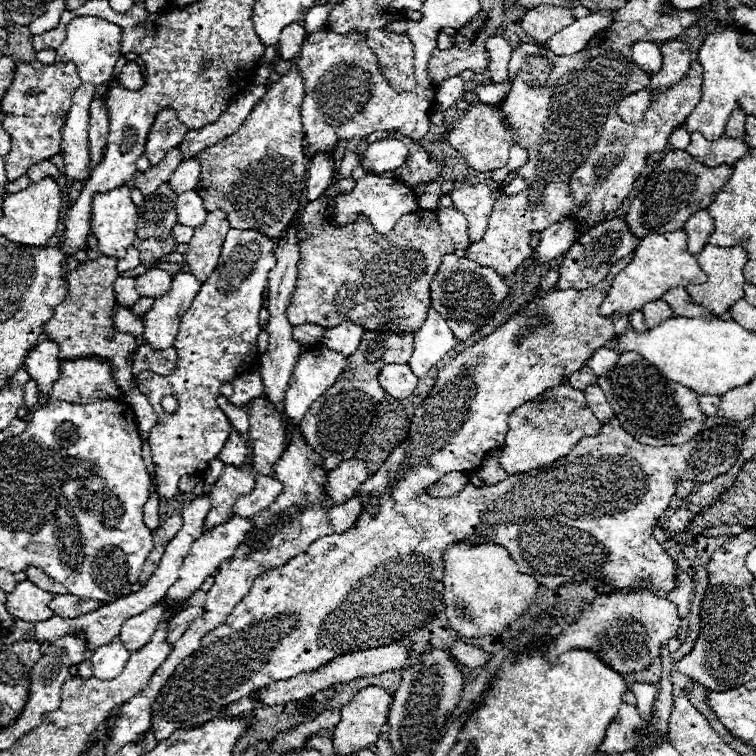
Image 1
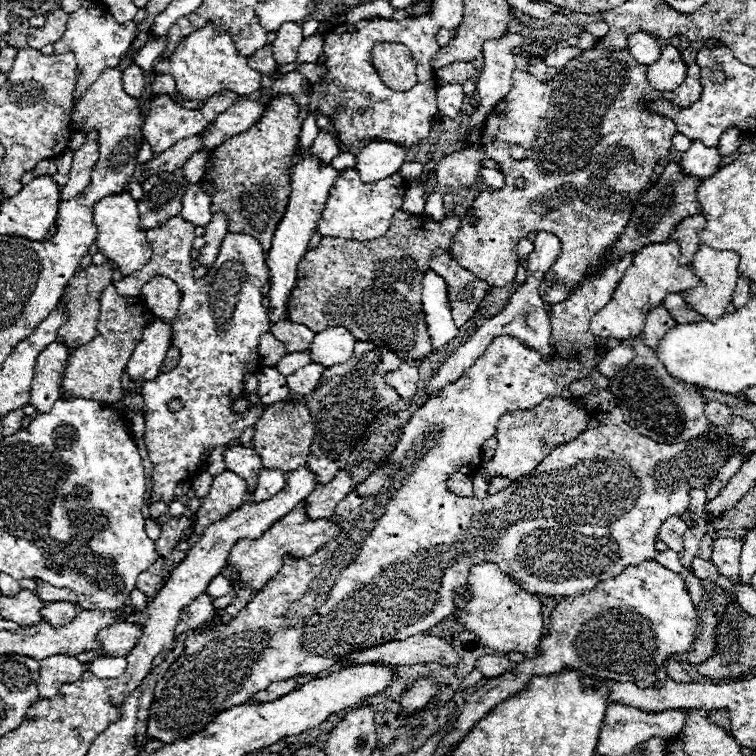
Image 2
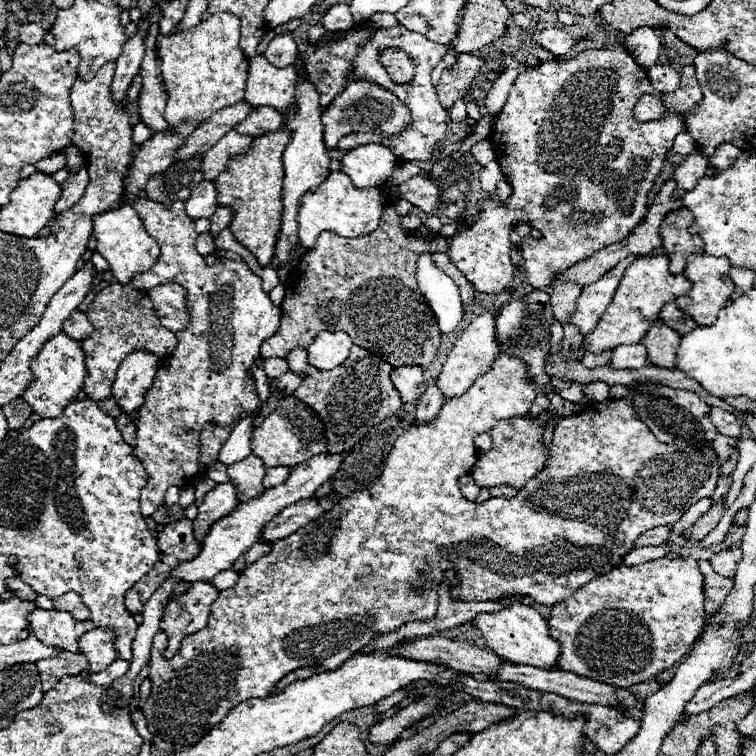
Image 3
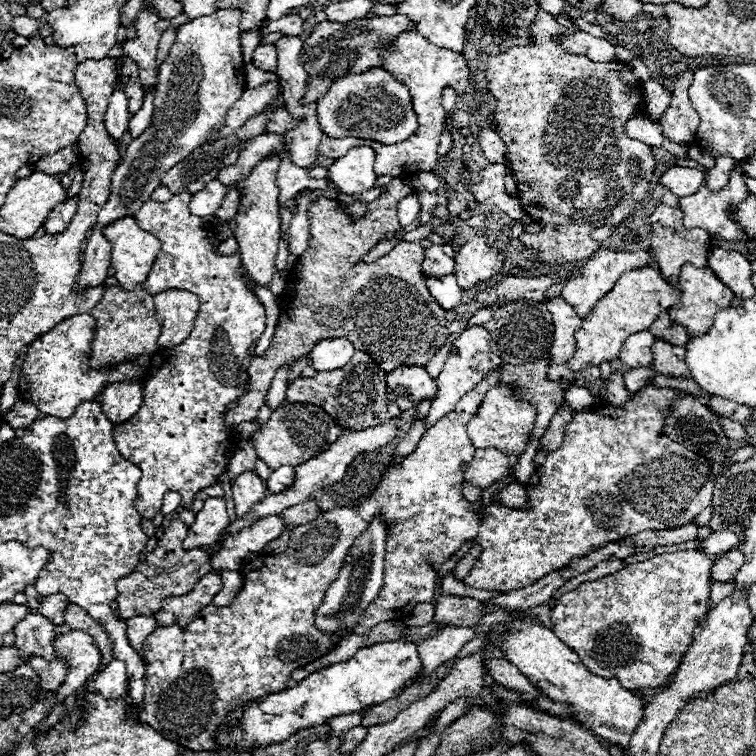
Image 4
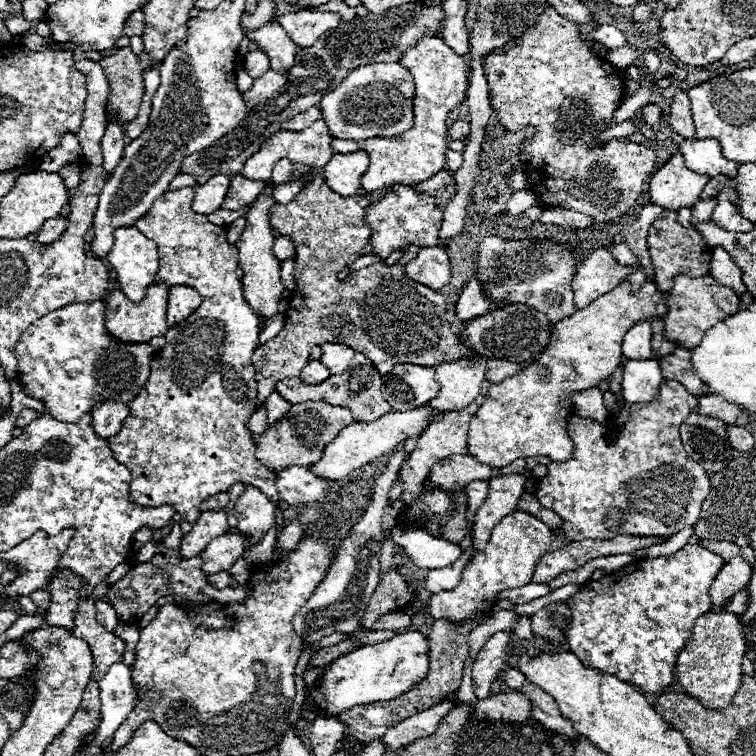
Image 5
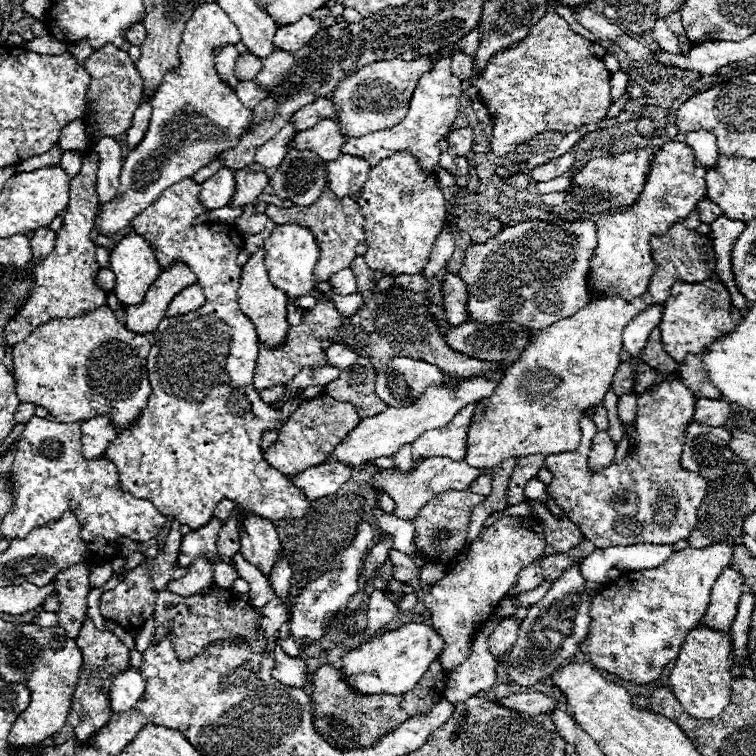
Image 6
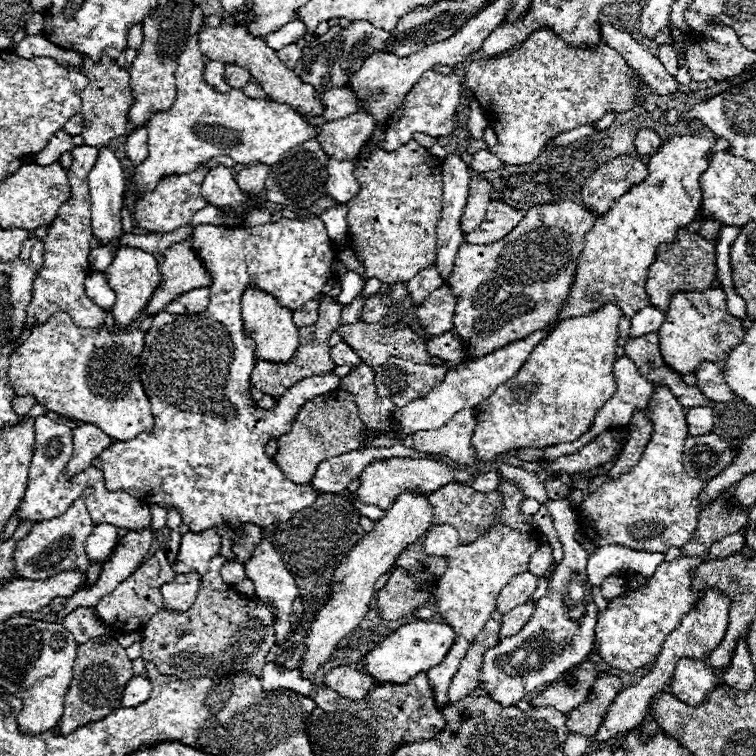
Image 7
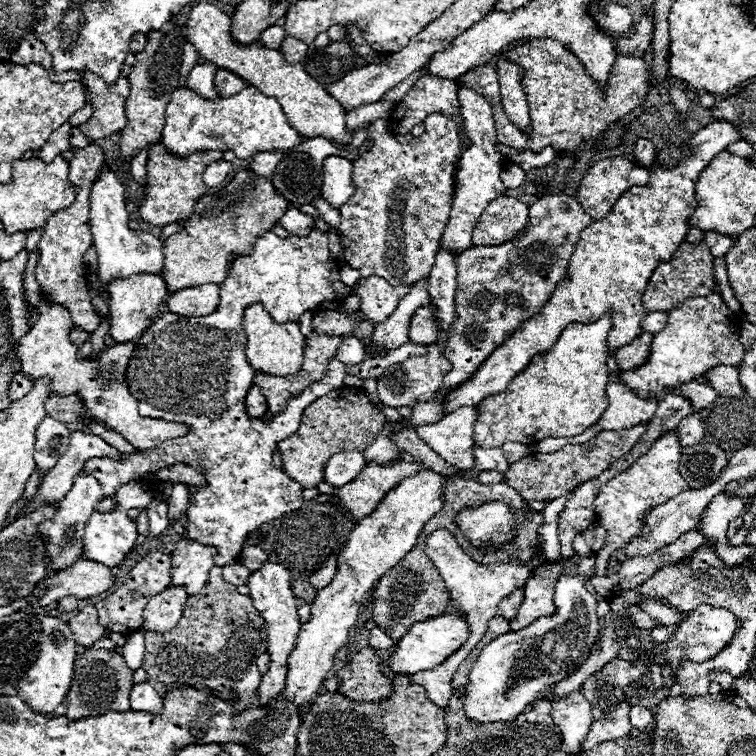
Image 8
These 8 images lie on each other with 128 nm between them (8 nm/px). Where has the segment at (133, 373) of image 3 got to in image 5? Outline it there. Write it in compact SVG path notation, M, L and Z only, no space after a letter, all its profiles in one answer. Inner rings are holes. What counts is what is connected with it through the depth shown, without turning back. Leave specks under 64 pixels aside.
M98 402L92 408L92 412L94 412L94 430L98 432L98 436L106 436L108 440L110 436L116 436L130 408L128 404L122 402Z

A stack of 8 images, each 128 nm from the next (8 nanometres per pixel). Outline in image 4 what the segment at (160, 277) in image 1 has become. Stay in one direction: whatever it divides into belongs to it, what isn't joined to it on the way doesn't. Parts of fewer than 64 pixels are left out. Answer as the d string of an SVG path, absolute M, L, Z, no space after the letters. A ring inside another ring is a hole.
M164 290L154 296L154 302L156 316L162 324L158 346L174 348L192 330L200 308L200 298L186 290Z

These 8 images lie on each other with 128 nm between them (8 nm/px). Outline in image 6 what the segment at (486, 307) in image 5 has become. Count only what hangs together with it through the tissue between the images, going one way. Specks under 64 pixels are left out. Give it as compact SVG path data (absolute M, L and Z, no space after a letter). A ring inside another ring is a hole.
M446 274L442 276L442 302L444 302L444 314L446 314L446 322L450 326L456 324L464 324L466 322L466 286L464 282L454 276L454 274Z

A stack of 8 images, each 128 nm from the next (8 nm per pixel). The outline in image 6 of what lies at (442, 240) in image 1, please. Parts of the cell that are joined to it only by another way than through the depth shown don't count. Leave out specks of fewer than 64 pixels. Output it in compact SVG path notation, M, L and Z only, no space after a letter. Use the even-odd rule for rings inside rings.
M330 188L322 192L322 196L312 204L312 206L292 206L292 208L278 208L268 204L266 214L272 222L276 224L300 224L306 226L314 232L318 244L320 244L320 258L314 266L314 278L316 282L324 282L330 278L330 274L336 274L342 268L348 268L350 262L354 260L354 246L358 242L364 242L364 230L362 230L362 216L360 216L360 206L356 200L350 196L346 198L336 198ZM366 266L364 276L358 276L358 292L364 294L364 304L356 310L352 318L342 318L334 304L316 304L314 308L306 310L304 322L300 326L290 326L288 340L284 346L270 350L260 346L258 350L258 362L254 372L254 384L258 390L272 388L278 384L288 384L302 368L318 368L327 364L325 352L321 351L322 340L332 340L338 344L346 344L352 352L358 352L358 356L368 356L370 364L380 370L388 364L394 356L414 356L414 360L426 360L428 364L442 368L442 372L454 374L454 376L474 376L480 372L494 370L496 362L476 360L468 358L460 352L454 352L448 348L444 334L436 326L434 318L426 312L426 296L398 290L386 290L380 294L370 294L374 284L374 270Z

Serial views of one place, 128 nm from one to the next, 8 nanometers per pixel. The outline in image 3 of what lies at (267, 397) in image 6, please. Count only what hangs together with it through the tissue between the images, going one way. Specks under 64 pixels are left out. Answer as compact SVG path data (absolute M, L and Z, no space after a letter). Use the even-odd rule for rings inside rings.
M354 346L346 364L340 364L334 370L310 368L310 376L292 392L294 398L306 402L324 420L330 454L342 452L346 448L352 450L368 428L374 428L402 408L402 400L390 380L390 372L392 366L382 358L360 346Z

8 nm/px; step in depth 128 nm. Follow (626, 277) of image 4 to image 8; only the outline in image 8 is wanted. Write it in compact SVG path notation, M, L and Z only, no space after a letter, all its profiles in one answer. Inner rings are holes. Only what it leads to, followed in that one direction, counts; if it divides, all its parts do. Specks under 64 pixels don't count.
M610 314L592 324L568 324L552 350L536 356L510 386L478 404L474 442L482 448L498 448L504 442L538 444L542 438L572 438L600 420L608 406L606 384L606 338L610 332Z

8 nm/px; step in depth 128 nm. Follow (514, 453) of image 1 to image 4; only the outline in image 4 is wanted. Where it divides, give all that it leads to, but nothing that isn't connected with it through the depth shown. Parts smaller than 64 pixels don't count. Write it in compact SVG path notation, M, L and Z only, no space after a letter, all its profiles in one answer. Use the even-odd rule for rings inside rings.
M494 448L476 450L474 458L470 460L464 472L464 480L470 480L472 484L478 484L480 488L488 488L490 484L506 476L512 482L516 482L516 478L512 476L512 468L508 466L508 456Z

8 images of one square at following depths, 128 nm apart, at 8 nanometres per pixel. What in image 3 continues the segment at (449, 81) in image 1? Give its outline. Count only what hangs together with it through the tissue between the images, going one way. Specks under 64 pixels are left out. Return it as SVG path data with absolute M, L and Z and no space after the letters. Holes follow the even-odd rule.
M456 100L456 102L450 106L448 114L450 114L450 120L452 120L452 122L464 122L464 120L468 118L468 112L466 112L466 104L464 104L462 100Z

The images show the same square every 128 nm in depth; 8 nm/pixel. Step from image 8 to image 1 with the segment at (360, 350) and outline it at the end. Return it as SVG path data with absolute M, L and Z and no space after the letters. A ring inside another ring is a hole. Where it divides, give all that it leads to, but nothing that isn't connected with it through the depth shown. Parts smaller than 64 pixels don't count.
M344 322L340 326L324 330L320 344L326 344L326 348L330 348L330 350L342 352L342 356L350 356L358 348L362 334L364 334L364 330L358 324Z

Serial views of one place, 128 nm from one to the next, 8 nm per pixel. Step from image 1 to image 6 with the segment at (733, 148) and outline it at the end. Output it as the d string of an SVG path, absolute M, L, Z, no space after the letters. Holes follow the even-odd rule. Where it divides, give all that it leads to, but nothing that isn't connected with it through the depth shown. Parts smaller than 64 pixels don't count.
M666 142L652 158L648 180L638 200L620 212L604 214L598 222L598 246L590 258L590 272L586 276L588 294L592 300L606 296L622 296L634 300L648 292L648 280L654 270L650 238L660 236L672 224L696 210L700 198L706 196L706 168L696 166L696 156L686 142Z

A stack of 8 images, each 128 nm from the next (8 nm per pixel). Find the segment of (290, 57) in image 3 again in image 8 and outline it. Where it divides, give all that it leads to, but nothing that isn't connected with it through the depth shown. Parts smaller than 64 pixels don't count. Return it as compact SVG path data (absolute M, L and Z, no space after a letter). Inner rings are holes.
M218 70L218 76L214 78L214 88L218 88L218 96L228 98L228 96L238 94L240 90L244 90L246 82L240 80L238 76L234 76L228 70Z

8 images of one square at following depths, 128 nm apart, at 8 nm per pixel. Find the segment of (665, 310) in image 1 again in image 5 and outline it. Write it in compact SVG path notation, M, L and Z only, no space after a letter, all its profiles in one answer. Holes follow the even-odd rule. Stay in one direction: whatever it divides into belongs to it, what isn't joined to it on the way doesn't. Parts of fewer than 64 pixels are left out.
M676 348L670 356L658 358L658 362L660 362L664 378L678 380L682 386L686 386L690 392L694 392L694 396L704 396L706 392L710 392L706 388L706 384L692 370L692 352L690 350Z

